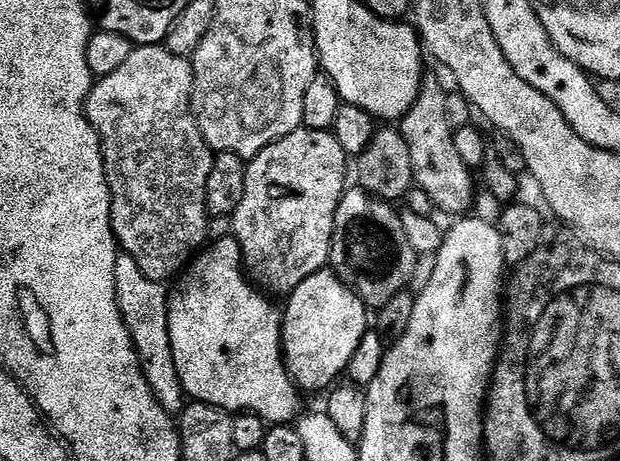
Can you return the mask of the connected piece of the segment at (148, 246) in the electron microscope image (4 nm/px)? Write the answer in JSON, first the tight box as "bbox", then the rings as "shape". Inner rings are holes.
{"bbox":[84,44,214,282],"shape":[[[145,44],[133,47],[130,58],[114,74],[106,74],[99,77],[93,83],[88,101],[84,104],[84,114],[94,126],[94,130],[100,136],[100,149],[104,155],[104,169],[106,170],[106,182],[110,186],[110,198],[112,199],[112,229],[116,235],[116,243],[122,252],[134,258],[142,270],[142,274],[148,279],[168,282],[172,275],[175,277],[205,247],[208,237],[208,203],[206,202],[206,182],[210,180],[210,170],[214,153],[212,147],[204,141],[200,127],[196,125],[196,117],[192,114],[192,73],[191,59],[174,54],[167,46],[159,44]]]}

